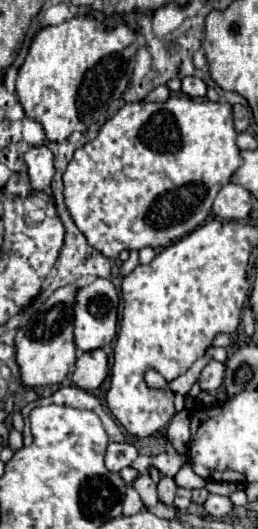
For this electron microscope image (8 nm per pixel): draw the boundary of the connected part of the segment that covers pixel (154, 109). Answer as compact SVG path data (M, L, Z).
M170 96L168 102L164 104L156 104L156 102L134 102L134 104L124 104L116 116L112 116L110 120L106 120L106 124L100 128L98 136L84 144L82 148L78 148L74 152L72 162L66 166L64 170L64 200L66 200L66 208L72 216L72 220L76 222L78 230L86 236L88 244L94 246L96 250L100 250L106 258L118 258L118 254L122 250L140 250L144 246L150 248L166 248L172 242L188 236L188 232L196 230L212 212L212 202L216 198L216 192L230 182L232 172L242 164L240 158L240 150L236 146L236 130L232 124L232 106L230 104L220 104L220 102L210 102L206 98L200 100L192 100L188 96Z

